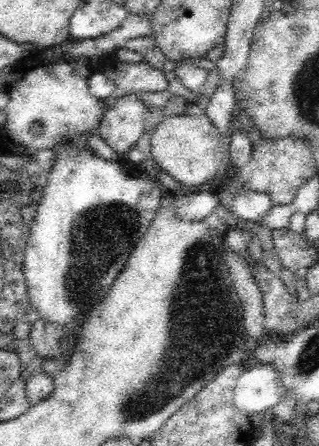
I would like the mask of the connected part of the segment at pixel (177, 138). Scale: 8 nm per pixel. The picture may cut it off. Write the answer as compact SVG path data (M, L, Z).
M205 114L164 116L151 135L151 156L157 166L174 180L185 185L198 186L204 182L216 181L220 161L226 154L226 143Z

